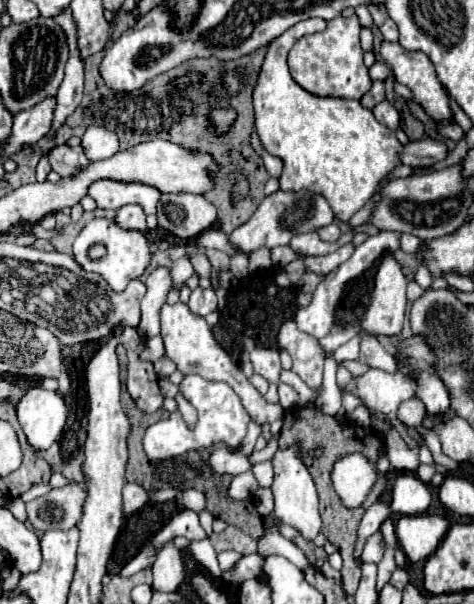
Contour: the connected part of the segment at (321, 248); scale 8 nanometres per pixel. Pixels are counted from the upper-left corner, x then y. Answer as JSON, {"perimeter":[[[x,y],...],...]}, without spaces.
{"perimeter":[[[307,232],[307,234],[295,234],[295,238],[291,238],[289,246],[291,246],[293,250],[299,250],[299,252],[305,254],[305,256],[309,256],[309,254],[327,254],[327,252],[337,250],[337,248],[341,248],[343,244],[347,244],[347,242],[351,240],[351,236],[353,236],[353,232],[351,232],[351,234],[343,234],[343,236],[339,238],[339,242],[329,244],[329,242],[323,242],[315,232]]]}

